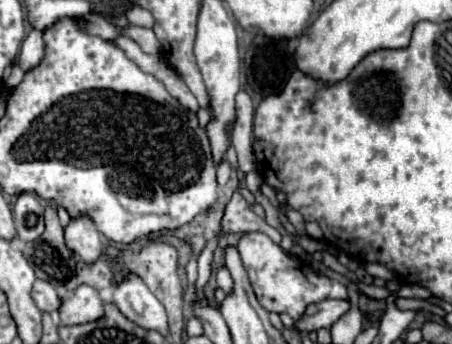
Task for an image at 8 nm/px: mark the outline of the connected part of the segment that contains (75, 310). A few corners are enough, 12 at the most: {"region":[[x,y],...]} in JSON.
{"region":[[78,285],[62,297],[60,325],[80,325],[104,315],[96,289]]}

